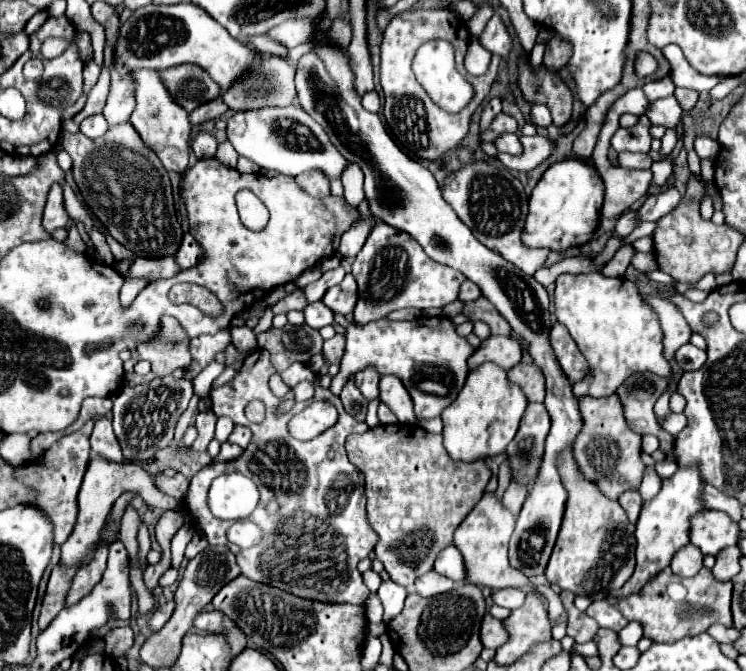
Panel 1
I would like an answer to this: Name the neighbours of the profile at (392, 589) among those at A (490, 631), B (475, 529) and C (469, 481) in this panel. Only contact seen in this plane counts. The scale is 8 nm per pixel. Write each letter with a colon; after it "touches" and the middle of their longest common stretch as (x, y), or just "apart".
A: apart
B: apart
C: touches (399, 585)

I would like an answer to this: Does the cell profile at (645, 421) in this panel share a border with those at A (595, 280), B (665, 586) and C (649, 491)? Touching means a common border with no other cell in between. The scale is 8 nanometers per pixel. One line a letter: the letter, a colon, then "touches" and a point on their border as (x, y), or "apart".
A: touches (642, 371)
B: apart
C: apart

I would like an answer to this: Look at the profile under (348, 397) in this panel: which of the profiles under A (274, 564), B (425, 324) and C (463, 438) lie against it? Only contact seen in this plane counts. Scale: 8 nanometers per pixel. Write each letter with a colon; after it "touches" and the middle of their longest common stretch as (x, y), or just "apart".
A: touches (347, 411)
B: touches (345, 383)
C: apart

